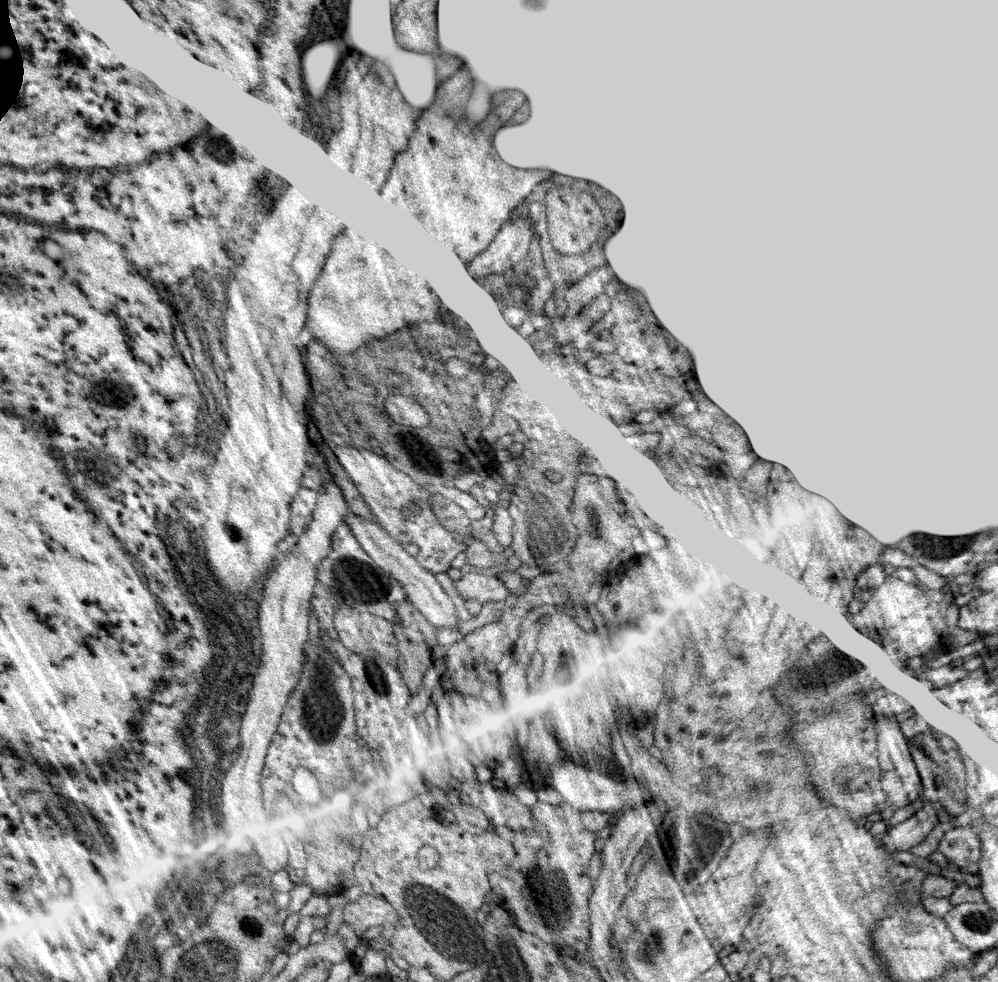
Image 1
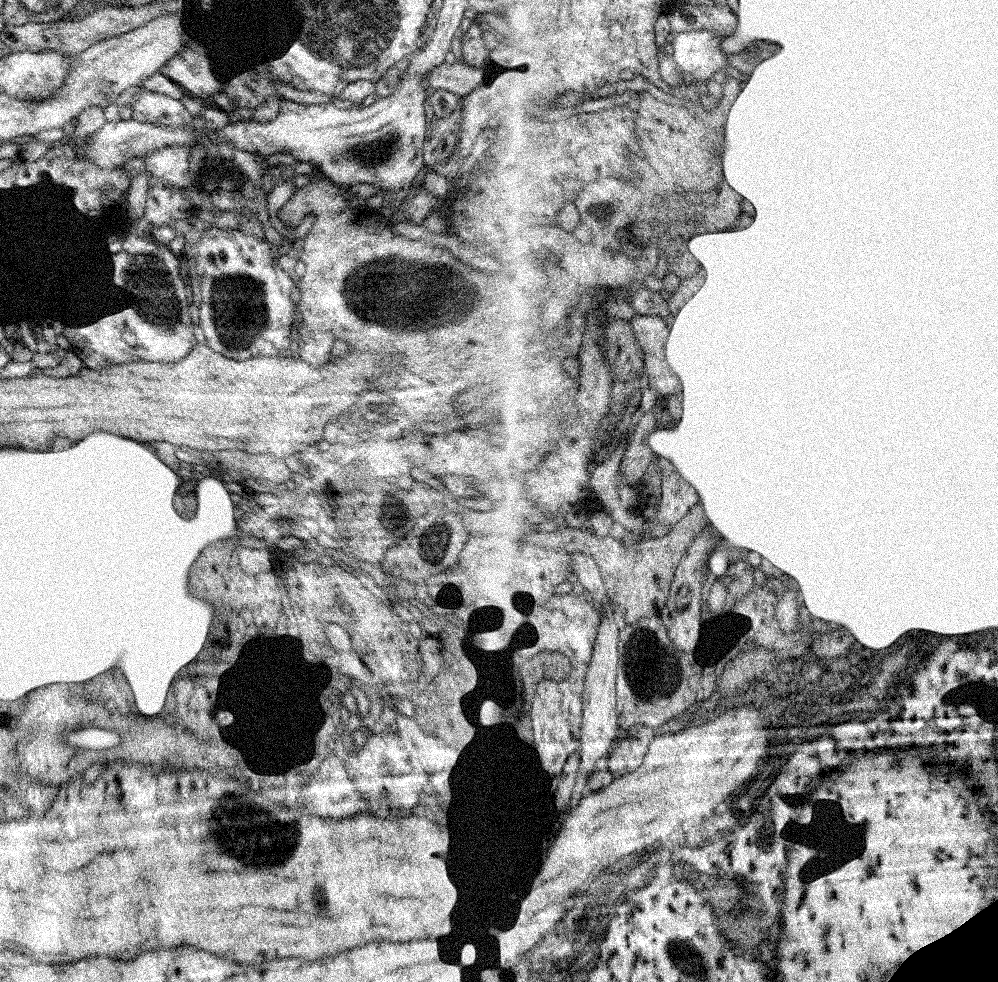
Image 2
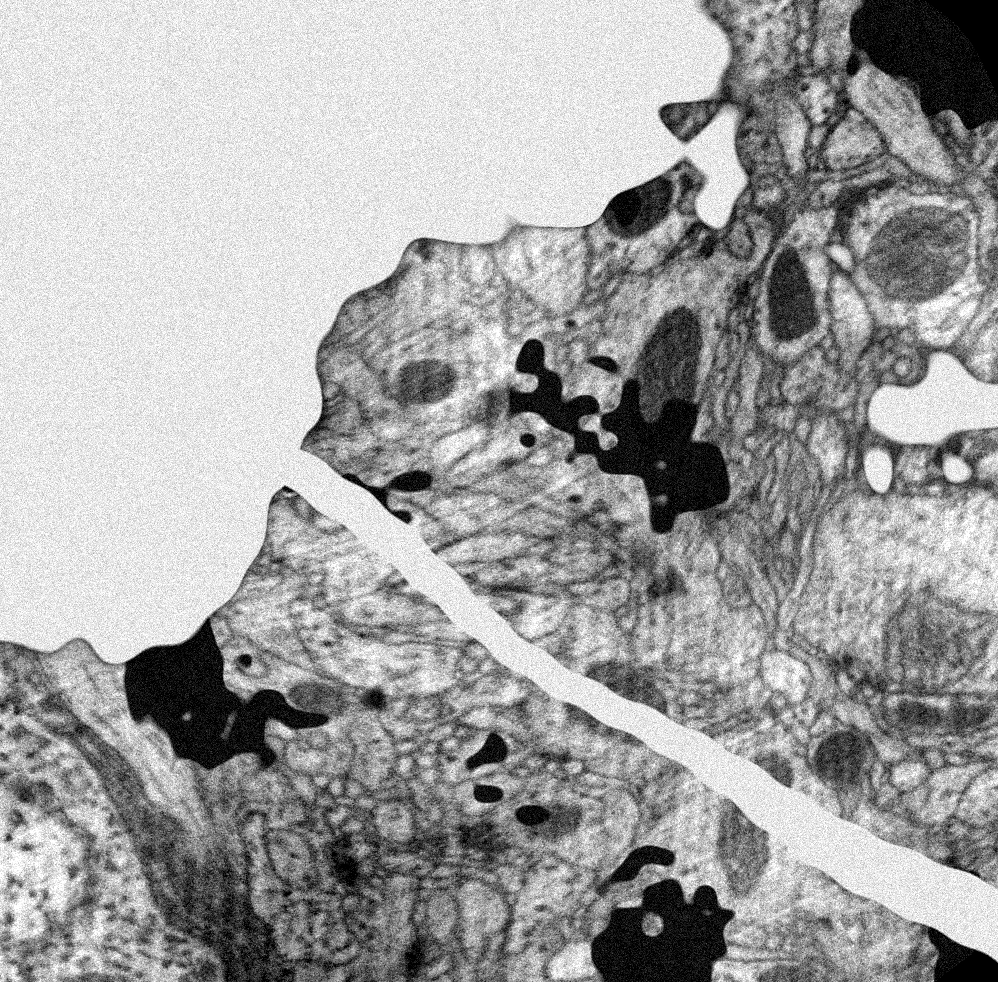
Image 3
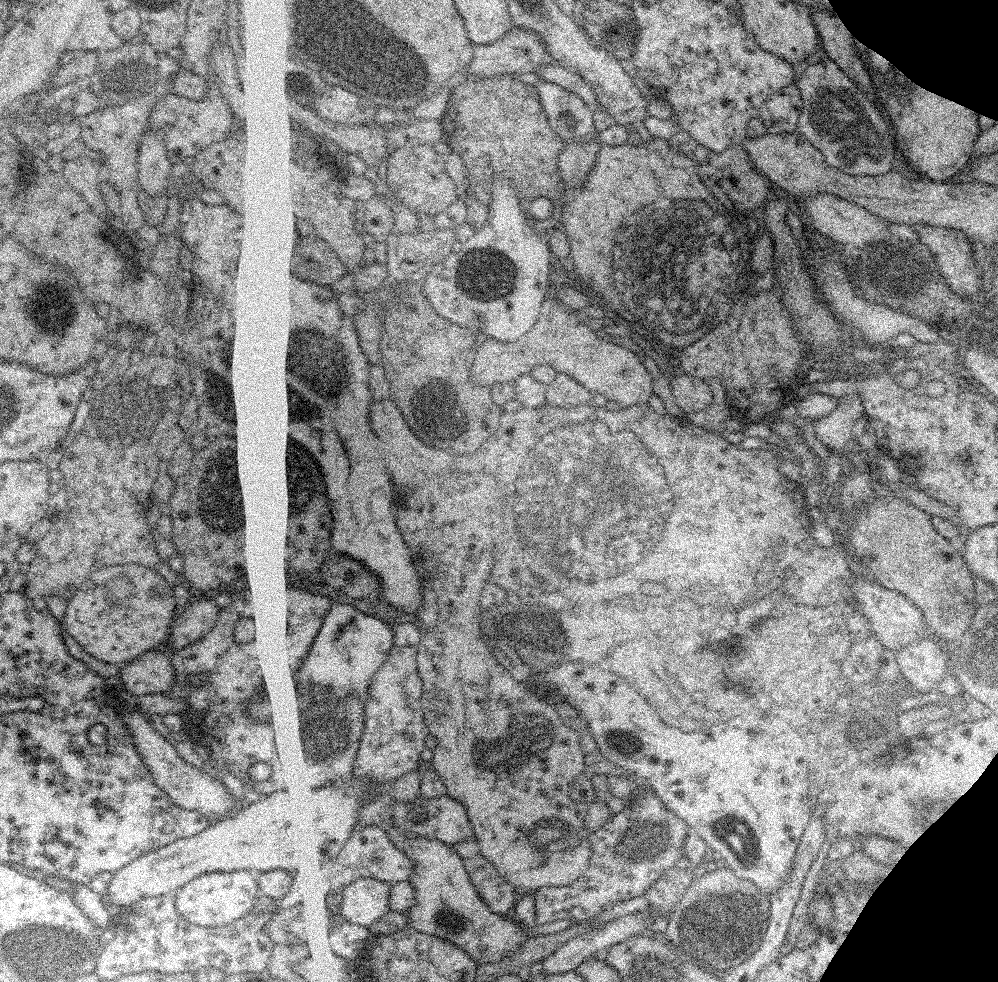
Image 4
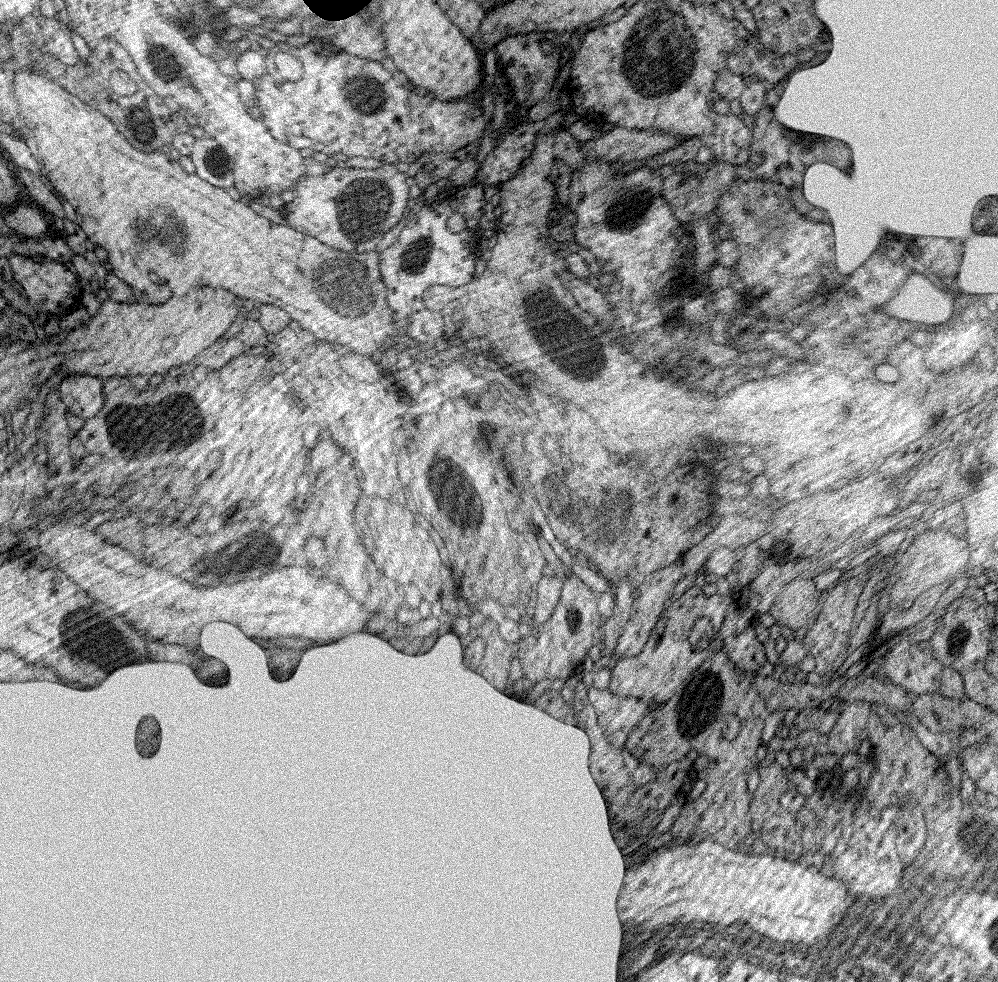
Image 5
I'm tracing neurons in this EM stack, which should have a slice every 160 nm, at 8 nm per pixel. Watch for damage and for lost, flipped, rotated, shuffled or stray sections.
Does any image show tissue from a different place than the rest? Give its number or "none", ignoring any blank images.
4

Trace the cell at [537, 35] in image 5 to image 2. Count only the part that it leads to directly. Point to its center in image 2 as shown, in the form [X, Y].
[197, 73]

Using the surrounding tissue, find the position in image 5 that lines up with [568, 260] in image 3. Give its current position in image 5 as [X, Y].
[410, 316]

